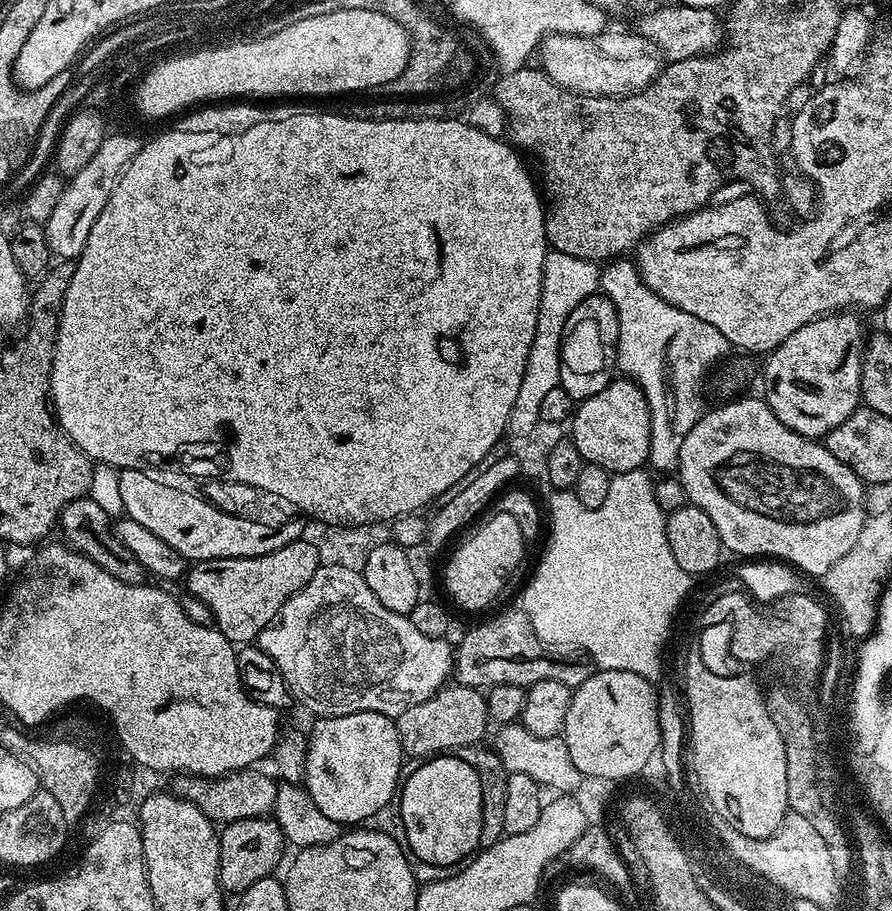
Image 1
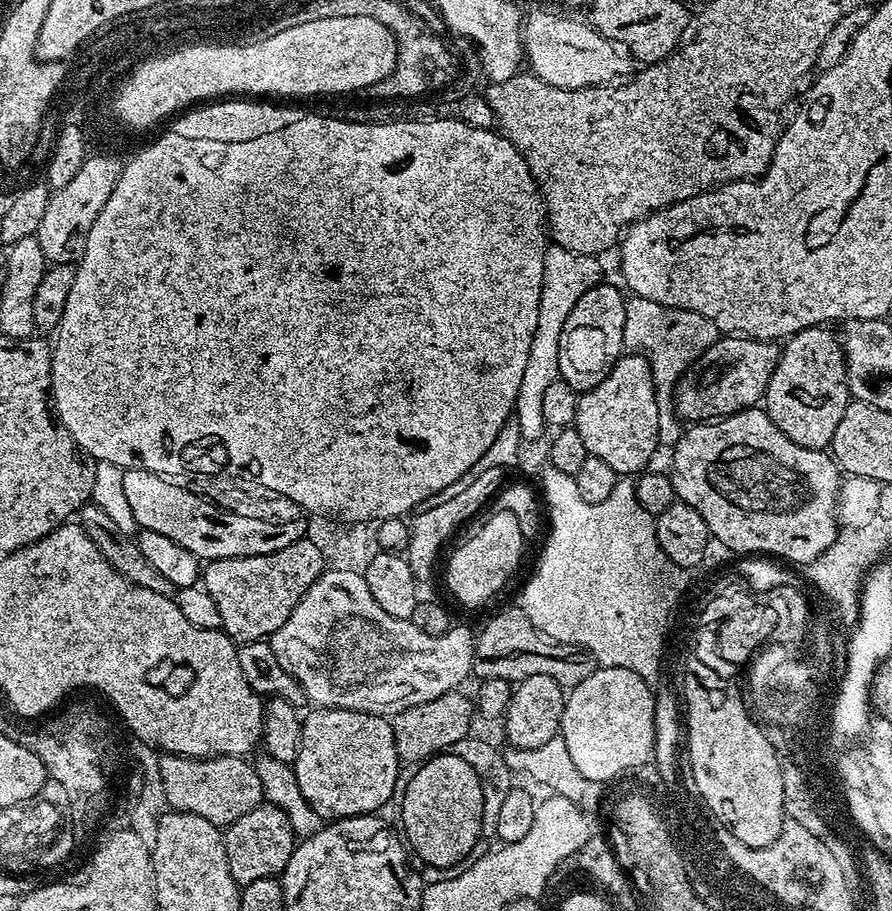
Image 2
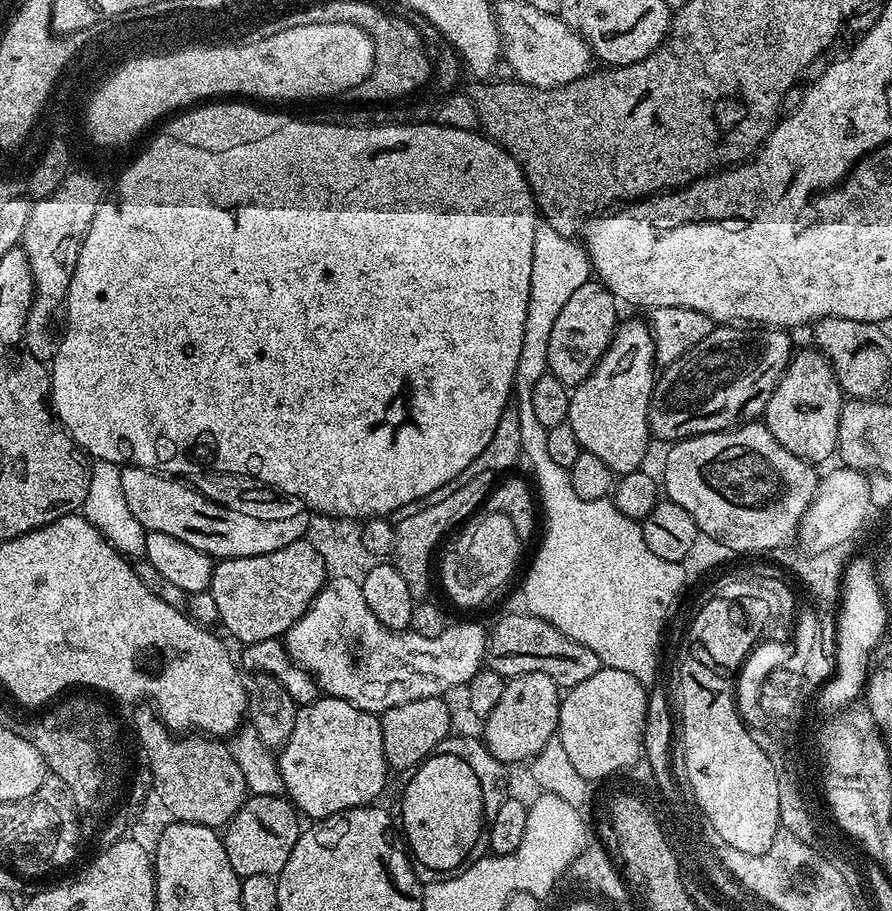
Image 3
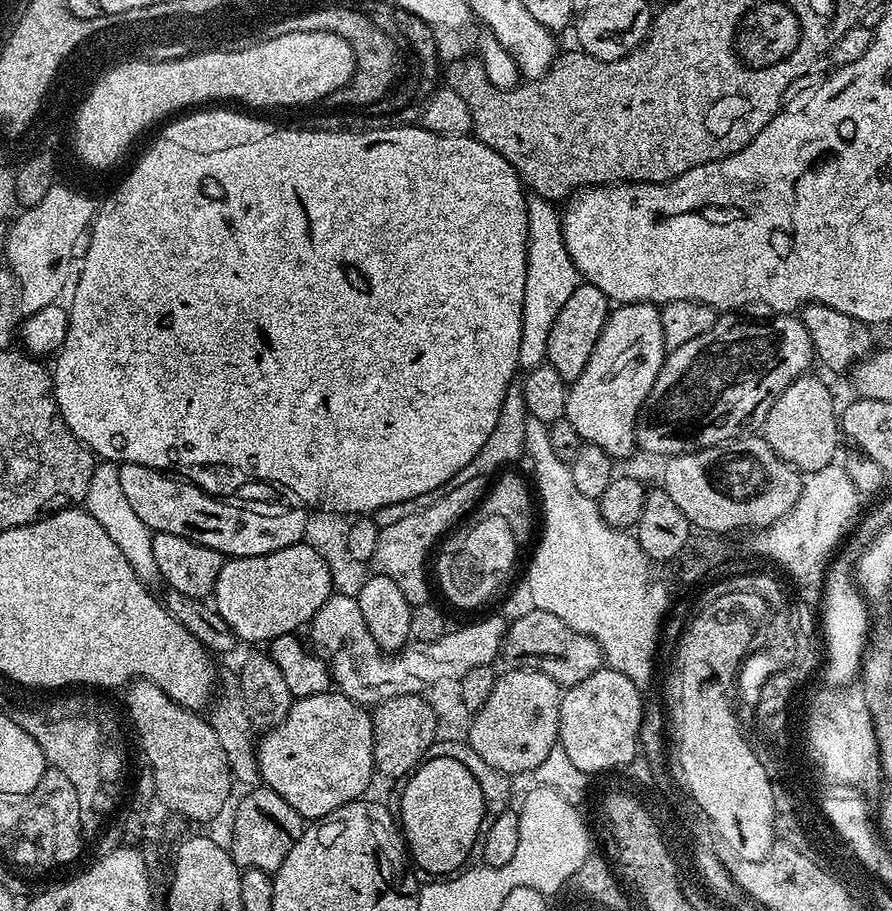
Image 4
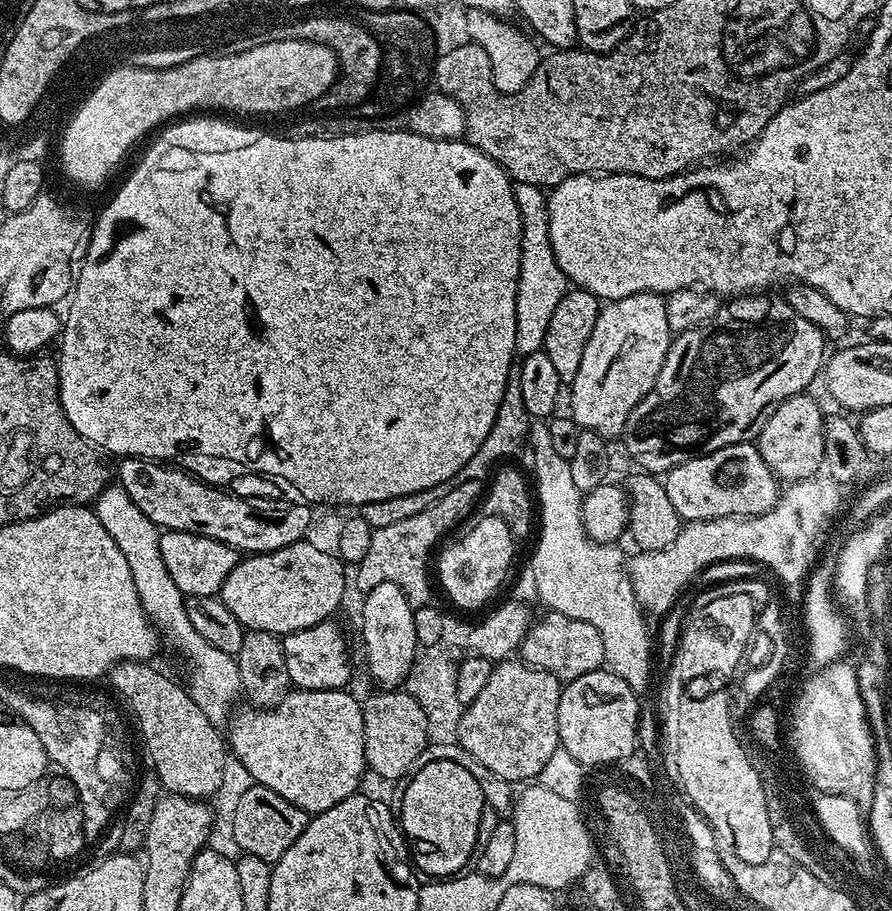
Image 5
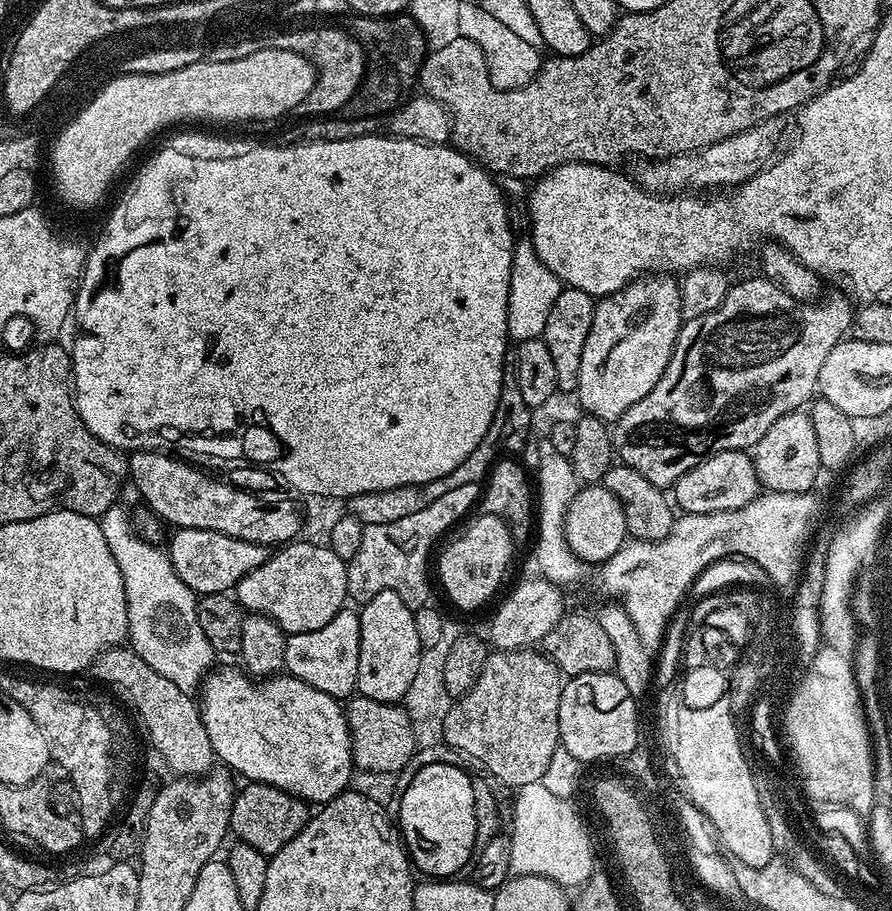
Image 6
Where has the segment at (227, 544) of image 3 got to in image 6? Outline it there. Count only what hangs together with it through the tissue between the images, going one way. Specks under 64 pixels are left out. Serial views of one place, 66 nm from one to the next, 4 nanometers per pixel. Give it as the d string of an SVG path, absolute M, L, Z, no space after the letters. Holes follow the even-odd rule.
M164 450L133 452L127 457L127 479L148 503L145 504L147 511L159 516L165 525L172 524L173 529L218 530L218 534L265 546L283 546L301 535L302 518L293 512L292 504L284 501L264 504L253 500L252 496L232 492L227 479L215 480L184 460L187 459L177 458Z

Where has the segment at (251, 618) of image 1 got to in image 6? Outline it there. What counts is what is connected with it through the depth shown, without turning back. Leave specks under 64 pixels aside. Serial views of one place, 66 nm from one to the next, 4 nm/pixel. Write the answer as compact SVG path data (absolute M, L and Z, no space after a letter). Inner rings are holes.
M300 538L277 547L266 562L237 581L234 599L245 613L268 616L285 634L322 630L322 626L326 626L326 622L330 622L330 618L334 618L348 600L348 566L323 543L312 544Z

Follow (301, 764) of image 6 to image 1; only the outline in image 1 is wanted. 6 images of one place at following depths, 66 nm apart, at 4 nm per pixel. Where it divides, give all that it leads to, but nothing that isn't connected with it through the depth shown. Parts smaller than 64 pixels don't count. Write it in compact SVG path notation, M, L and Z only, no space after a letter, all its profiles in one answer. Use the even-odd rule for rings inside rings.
M373 712L325 716L307 733L308 753L303 787L308 797L334 822L360 826L371 821L382 806L393 803L402 784L400 767L406 753L393 717Z

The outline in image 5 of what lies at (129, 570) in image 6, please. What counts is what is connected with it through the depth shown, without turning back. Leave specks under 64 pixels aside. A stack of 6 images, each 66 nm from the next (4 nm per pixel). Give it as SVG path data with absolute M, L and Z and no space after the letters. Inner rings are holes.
M118 482L109 483L108 487L100 491L94 501L94 511L98 522L106 526L106 534L118 542L118 550L126 557L126 563L130 566L130 574L134 578L134 586L138 592L138 598L142 602L144 612L148 615L148 621L153 629L173 648L181 652L188 659L188 680L186 687L188 693L198 702L202 714L210 723L224 726L229 723L233 713L232 702L241 695L240 675L238 666L233 656L210 646L194 626L190 626L190 618L186 618L185 595L178 586L174 586L174 578L166 571L162 563L160 550L160 532L156 524L134 506L130 494Z

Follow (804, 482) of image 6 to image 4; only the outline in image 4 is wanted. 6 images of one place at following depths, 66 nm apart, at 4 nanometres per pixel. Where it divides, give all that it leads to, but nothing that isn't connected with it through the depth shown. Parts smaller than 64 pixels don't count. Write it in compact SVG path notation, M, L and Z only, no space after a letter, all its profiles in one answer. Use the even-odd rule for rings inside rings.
M813 374L800 376L770 406L762 429L764 441L786 463L801 473L817 472L836 457L836 443L842 440L842 429L838 423L838 408L832 401L832 392Z

